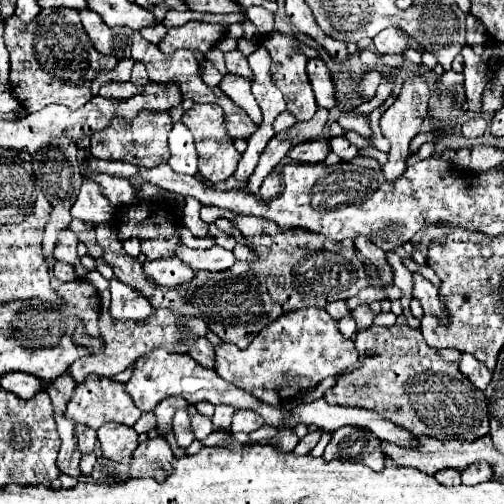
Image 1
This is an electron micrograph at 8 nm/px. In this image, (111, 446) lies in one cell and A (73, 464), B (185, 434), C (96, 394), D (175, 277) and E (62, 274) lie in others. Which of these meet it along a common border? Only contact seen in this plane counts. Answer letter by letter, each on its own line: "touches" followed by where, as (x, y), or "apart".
A: apart
B: apart
C: touches (115, 422)
D: apart
E: apart

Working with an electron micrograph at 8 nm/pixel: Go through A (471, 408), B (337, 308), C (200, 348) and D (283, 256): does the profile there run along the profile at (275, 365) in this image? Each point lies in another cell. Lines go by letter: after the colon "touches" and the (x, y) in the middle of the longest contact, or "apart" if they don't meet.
A: touches (355, 349)
B: touches (329, 314)
C: touches (213, 357)
D: touches (267, 323)

